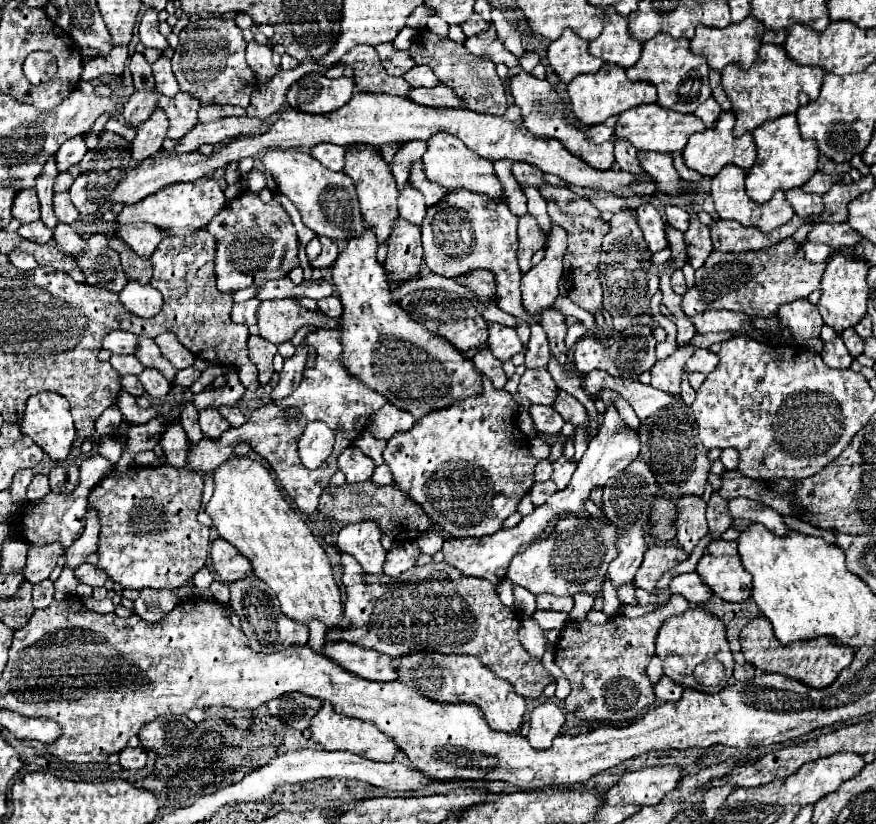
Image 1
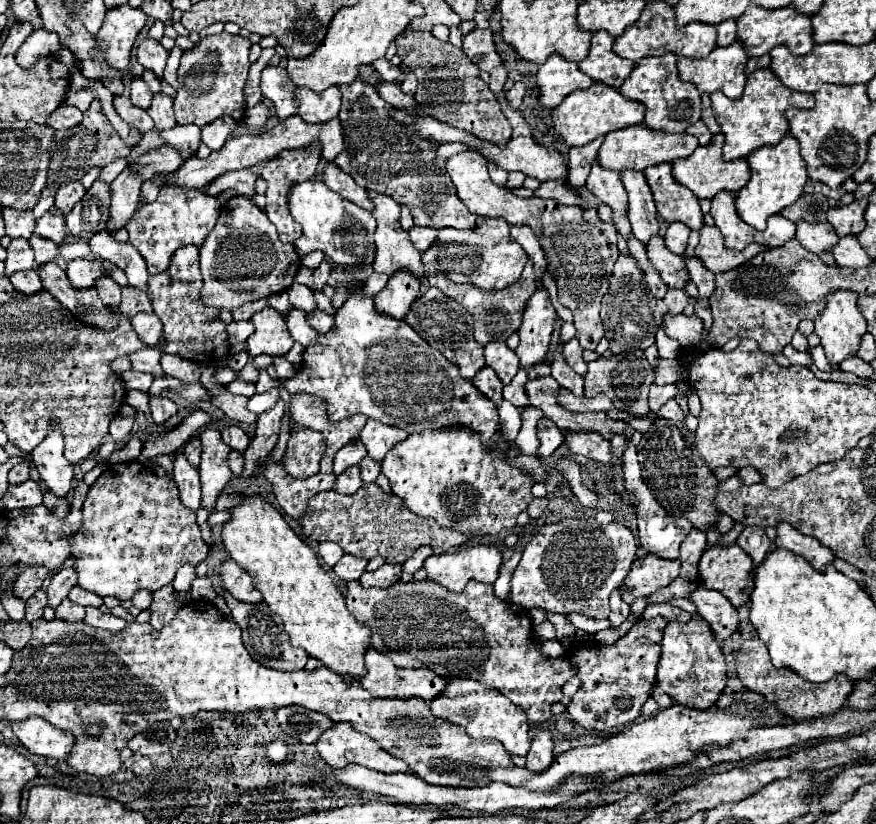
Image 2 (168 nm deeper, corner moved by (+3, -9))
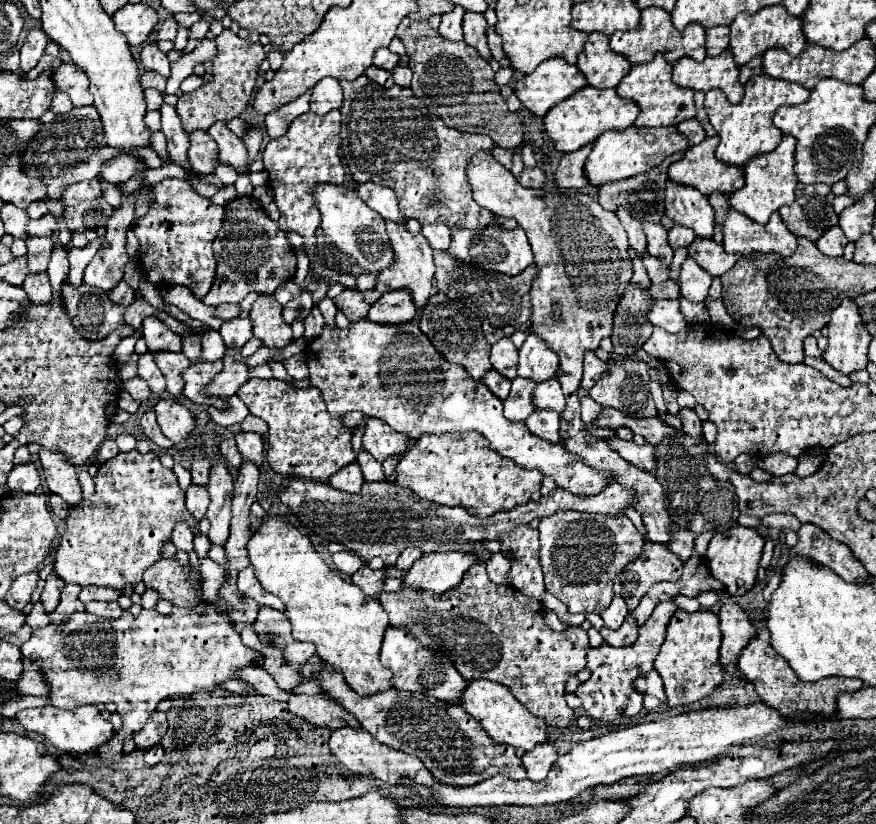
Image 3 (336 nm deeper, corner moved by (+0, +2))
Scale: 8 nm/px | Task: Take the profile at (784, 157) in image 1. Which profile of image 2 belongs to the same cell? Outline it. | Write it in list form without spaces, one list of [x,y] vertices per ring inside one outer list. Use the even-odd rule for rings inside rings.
[[[785,135],[785,139],[779,141],[779,145],[775,147],[761,147],[759,151],[753,151],[747,161],[751,169],[751,179],[743,189],[737,191],[735,207],[739,217],[747,225],[763,231],[769,215],[775,215],[783,207],[795,203],[803,193],[803,185],[807,181],[807,163],[803,163],[803,157],[799,155],[799,143],[791,135]]]

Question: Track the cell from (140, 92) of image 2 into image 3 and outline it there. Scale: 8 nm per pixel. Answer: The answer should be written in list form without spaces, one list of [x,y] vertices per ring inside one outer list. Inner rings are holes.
[[[148,88],[148,90],[144,92],[144,96],[146,96],[148,110],[160,110],[160,106],[164,104],[164,100],[162,100],[162,94],[160,94],[158,90],[154,90],[154,88]]]

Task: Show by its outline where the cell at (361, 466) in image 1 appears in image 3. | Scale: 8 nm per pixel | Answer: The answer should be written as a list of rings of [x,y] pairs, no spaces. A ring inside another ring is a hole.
[[[354,462],[354,464],[348,464],[346,468],[338,470],[330,480],[328,484],[336,490],[342,490],[342,492],[358,492],[364,484],[364,478],[362,478],[362,470],[360,466]]]

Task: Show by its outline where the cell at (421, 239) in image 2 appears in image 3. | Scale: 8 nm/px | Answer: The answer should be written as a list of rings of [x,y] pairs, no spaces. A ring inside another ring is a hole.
[[[446,224],[422,226],[422,236],[430,242],[434,250],[448,250],[452,242],[452,230],[446,228]]]

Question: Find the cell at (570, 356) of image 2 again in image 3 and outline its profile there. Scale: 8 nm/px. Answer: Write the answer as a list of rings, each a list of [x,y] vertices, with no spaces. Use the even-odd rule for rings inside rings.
[[[586,352],[586,358],[584,358],[584,378],[582,378],[582,388],[590,390],[596,380],[602,378],[602,374],[606,374],[606,362],[598,360],[594,352]]]

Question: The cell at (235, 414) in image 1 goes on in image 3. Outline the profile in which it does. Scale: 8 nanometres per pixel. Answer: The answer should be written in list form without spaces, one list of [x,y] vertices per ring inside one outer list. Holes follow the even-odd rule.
[[[238,432],[236,436],[236,444],[238,444],[238,450],[242,454],[242,460],[244,462],[254,462],[258,468],[264,464],[264,442],[262,442],[262,436],[260,434],[244,434],[244,432]]]

